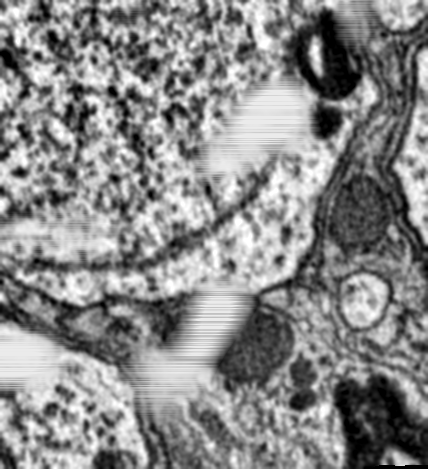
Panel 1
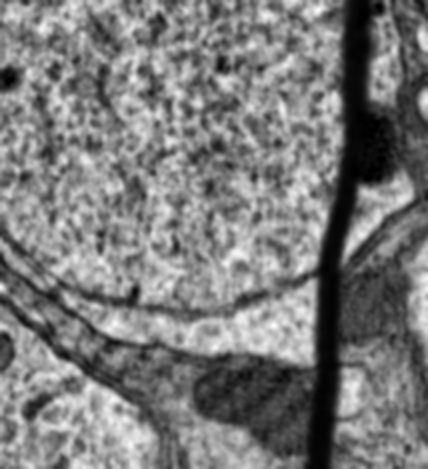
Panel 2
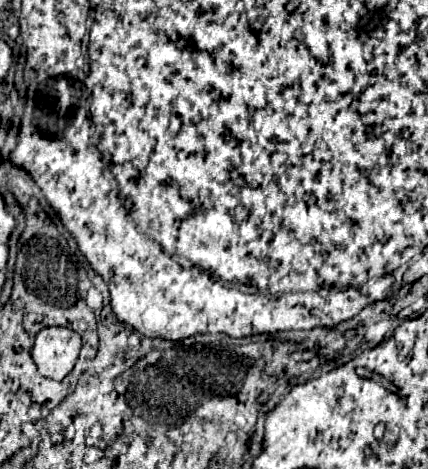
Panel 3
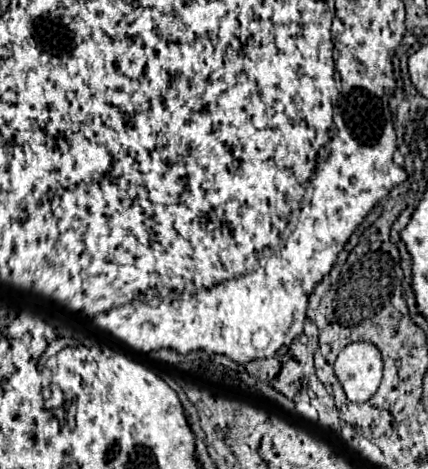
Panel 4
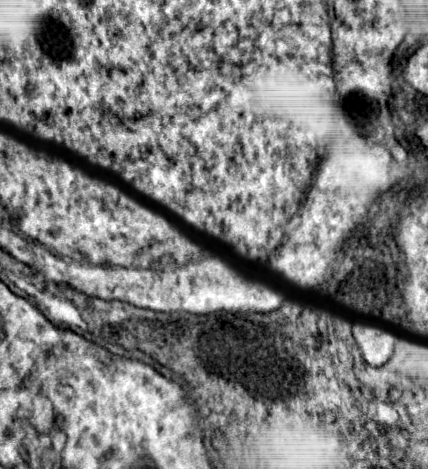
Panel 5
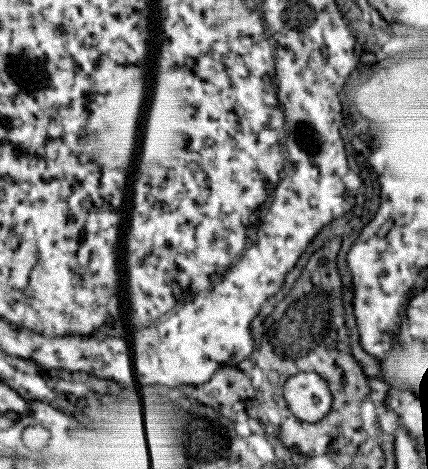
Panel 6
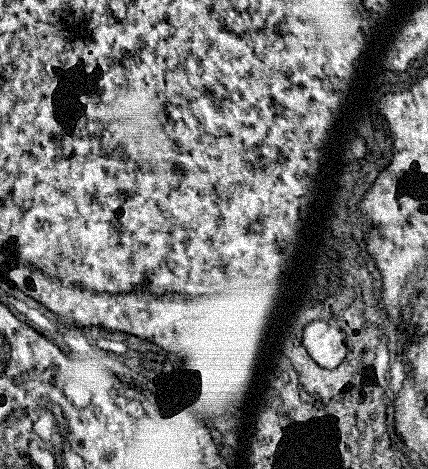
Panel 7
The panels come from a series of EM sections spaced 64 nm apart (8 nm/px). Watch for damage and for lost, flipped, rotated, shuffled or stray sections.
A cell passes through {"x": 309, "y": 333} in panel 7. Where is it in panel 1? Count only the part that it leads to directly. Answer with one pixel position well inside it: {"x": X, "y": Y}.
{"x": 364, "y": 296}

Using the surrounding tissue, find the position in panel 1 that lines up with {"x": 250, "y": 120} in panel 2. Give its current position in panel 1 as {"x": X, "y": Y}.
{"x": 156, "y": 64}

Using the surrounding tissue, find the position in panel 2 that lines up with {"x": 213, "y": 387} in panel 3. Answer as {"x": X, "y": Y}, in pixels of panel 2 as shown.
{"x": 234, "y": 412}

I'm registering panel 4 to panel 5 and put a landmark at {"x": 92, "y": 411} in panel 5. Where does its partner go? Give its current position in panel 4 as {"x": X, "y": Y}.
{"x": 99, "y": 401}

